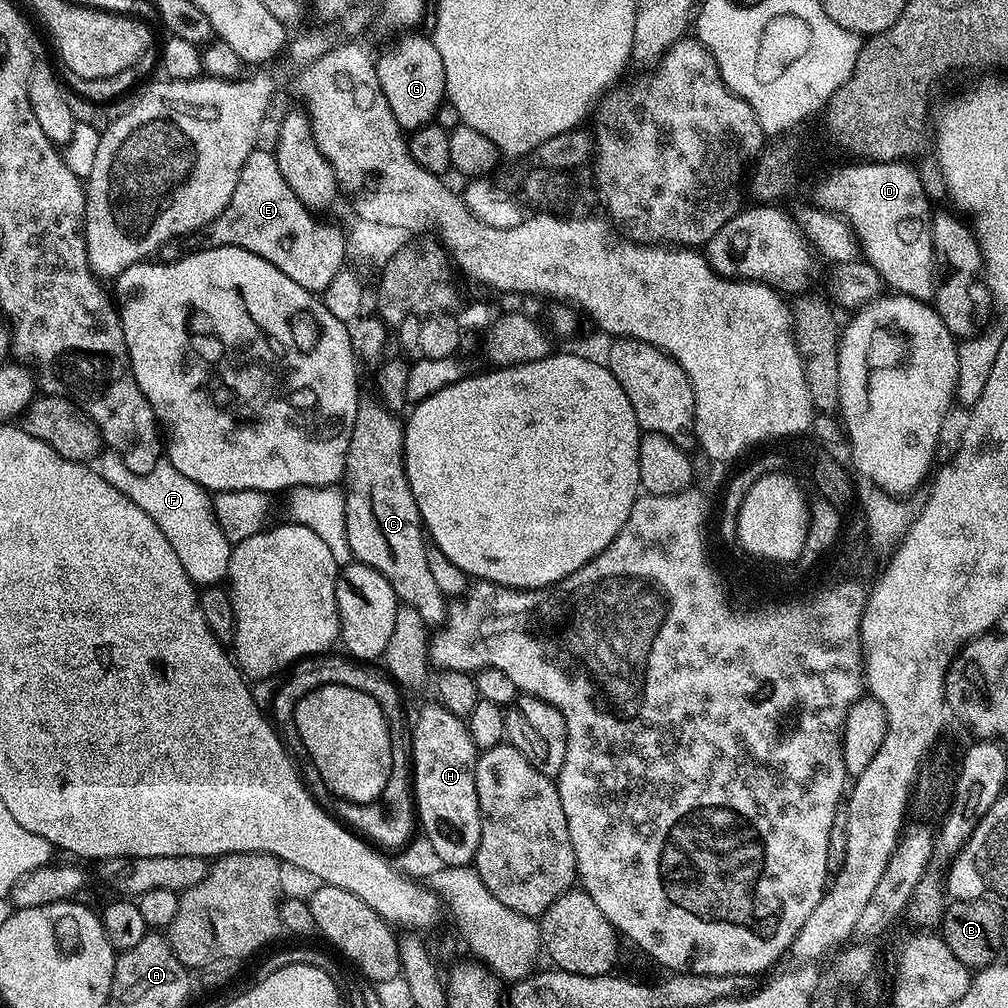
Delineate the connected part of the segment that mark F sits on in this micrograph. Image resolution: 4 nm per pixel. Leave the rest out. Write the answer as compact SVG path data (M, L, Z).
M113 450L101 451L100 455L91 461L90 467L103 480L110 482L110 486L114 486L114 490L122 490L122 494L126 494L126 498L130 498L130 502L134 502L134 506L142 506L142 510L146 510L146 514L150 514L150 518L154 518L158 530L162 530L162 534L166 534L166 542L170 542L170 546L174 546L174 554L178 554L178 562L182 562L182 570L186 570L186 574L191 578L193 584L216 586L227 577L233 544L227 540L227 535L219 524L213 497L208 489L198 486L198 482L190 482L190 478L186 478L186 474L178 474L178 470L174 470L174 466L167 462L159 462L148 474L136 474L126 466L126 462L119 453Z

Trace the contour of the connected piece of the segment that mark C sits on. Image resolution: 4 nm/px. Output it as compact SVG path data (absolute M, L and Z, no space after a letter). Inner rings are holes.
M361 399L356 410L356 421L352 423L348 452L344 456L342 491L350 550L359 563L378 570L378 574L387 578L396 592L397 601L414 606L425 622L434 626L443 621L446 615L446 596L439 592L426 562L426 529L408 485L408 473L404 470L404 424L396 417L399 415L395 411L389 410L379 399L376 400Z

